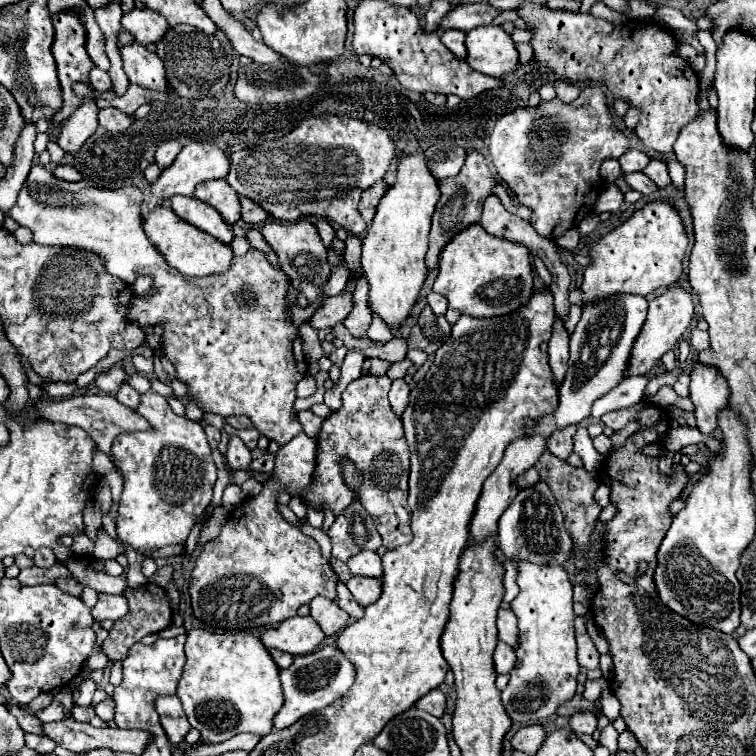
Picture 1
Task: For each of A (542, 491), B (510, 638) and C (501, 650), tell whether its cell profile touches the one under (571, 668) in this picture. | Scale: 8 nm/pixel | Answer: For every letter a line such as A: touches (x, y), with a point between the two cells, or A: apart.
A: touches (532, 562)
B: touches (517, 627)
C: touches (516, 661)

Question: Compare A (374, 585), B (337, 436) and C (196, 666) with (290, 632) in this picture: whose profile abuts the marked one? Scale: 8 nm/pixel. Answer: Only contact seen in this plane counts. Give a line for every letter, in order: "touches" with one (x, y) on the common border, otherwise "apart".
A: apart
B: apart
C: touches (263, 642)

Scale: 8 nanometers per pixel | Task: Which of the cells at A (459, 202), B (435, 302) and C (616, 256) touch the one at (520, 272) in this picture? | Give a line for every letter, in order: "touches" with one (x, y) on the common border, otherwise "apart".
A: touches (452, 239)
B: touches (442, 295)
C: apart

